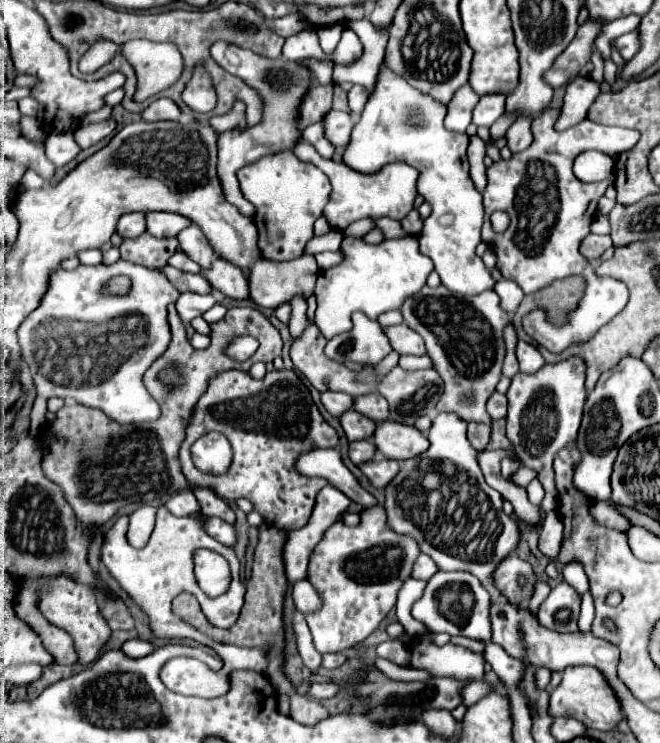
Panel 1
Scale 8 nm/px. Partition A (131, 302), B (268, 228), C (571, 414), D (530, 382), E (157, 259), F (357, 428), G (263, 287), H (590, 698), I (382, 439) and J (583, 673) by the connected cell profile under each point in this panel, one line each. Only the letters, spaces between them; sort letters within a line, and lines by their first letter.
A
B
C D
E
F
G
H J
I

